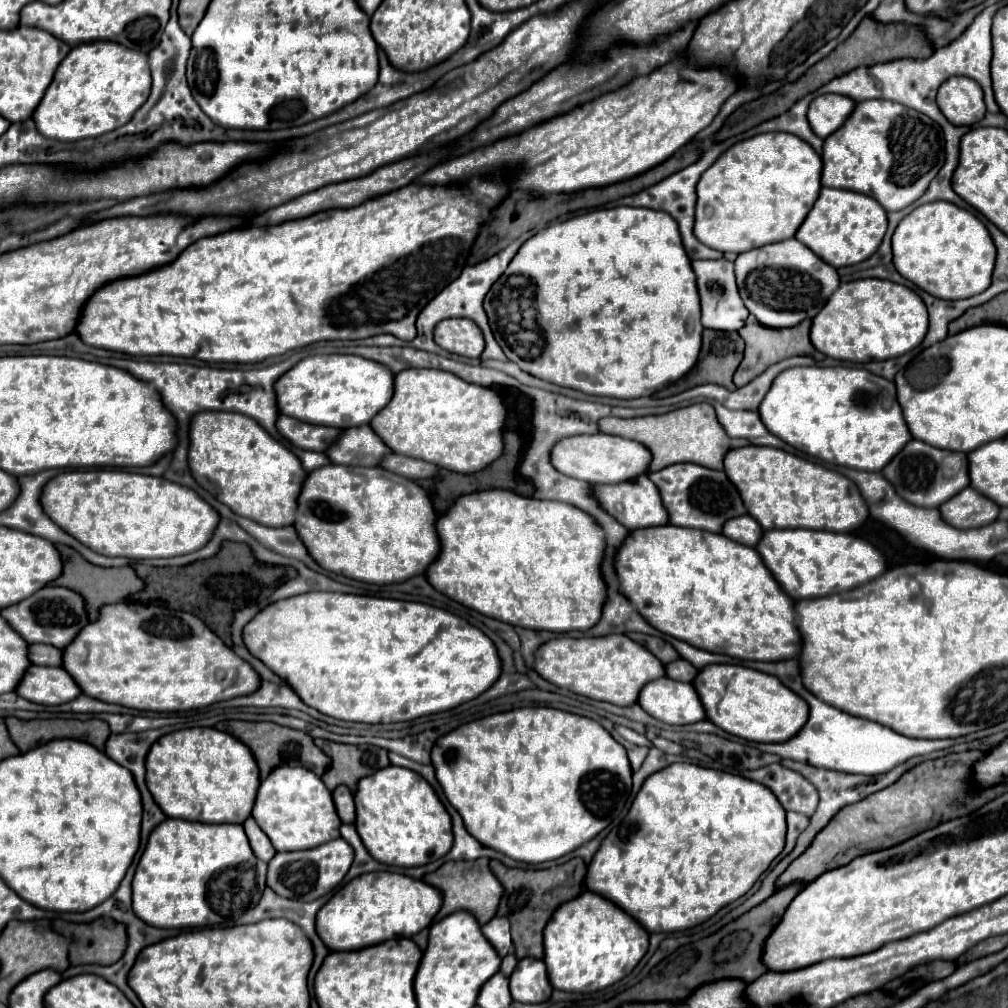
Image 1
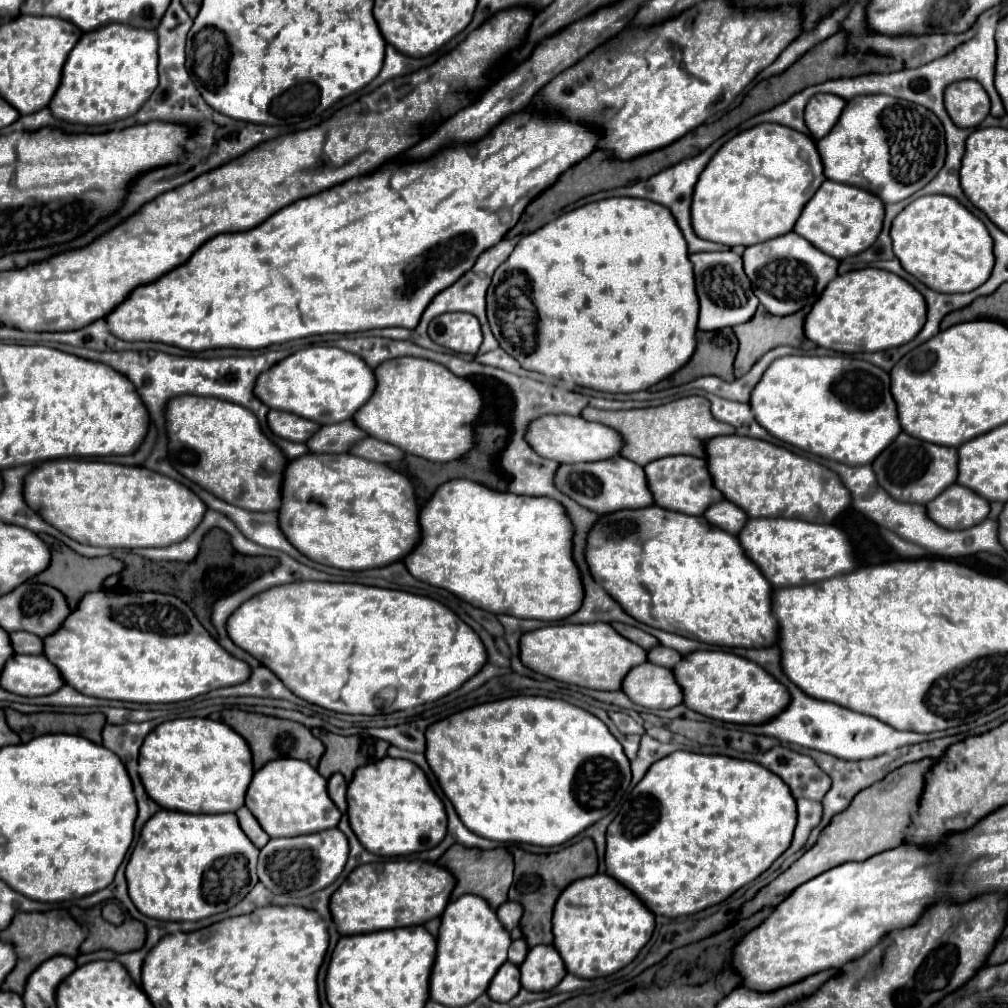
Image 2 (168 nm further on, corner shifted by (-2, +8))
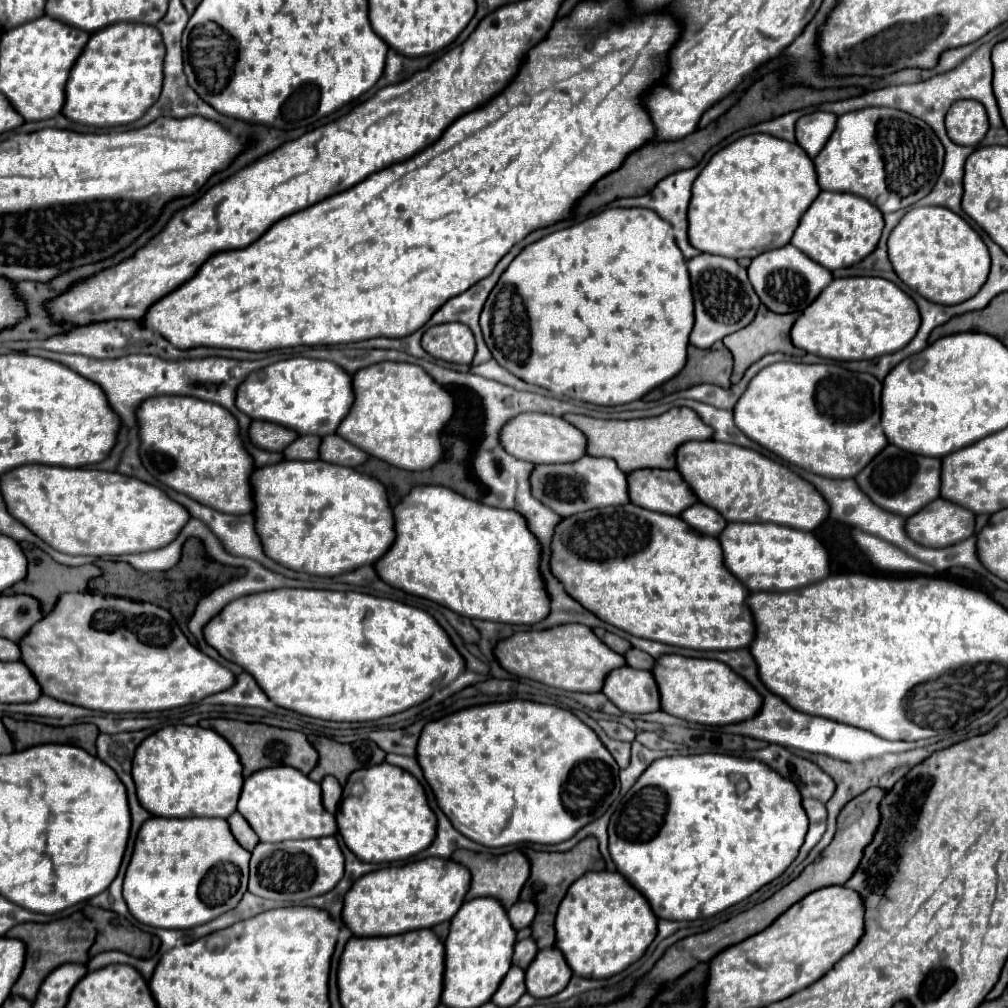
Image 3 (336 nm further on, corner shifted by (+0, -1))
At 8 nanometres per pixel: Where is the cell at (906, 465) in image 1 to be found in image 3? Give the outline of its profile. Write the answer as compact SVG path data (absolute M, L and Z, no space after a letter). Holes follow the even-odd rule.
M888 445L854 479L878 507L908 517L940 497L940 459L912 455Z

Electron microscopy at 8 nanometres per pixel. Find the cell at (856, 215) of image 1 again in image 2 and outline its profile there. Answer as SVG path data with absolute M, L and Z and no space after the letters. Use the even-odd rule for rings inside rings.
M826 180L812 196L812 200L804 206L794 226L794 232L806 238L810 244L818 246L818 250L822 250L824 254L830 254L832 258L840 260L870 248L882 230L882 222L884 222L884 202L878 196L856 186Z

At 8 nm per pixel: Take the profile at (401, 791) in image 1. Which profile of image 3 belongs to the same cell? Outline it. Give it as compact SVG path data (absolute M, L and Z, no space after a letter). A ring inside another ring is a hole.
M388 763L358 769L348 777L336 825L346 847L368 863L408 859L426 849L436 837L436 815L428 807L422 785L408 771Z

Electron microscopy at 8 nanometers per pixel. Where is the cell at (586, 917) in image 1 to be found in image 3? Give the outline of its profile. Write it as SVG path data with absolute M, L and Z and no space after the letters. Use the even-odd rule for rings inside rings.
M588 871L570 885L560 903L556 917L556 947L564 951L574 975L604 979L624 971L644 955L656 937L656 925L658 919L648 899L644 899L624 875L618 871ZM624 931L628 931L628 937L624 937Z

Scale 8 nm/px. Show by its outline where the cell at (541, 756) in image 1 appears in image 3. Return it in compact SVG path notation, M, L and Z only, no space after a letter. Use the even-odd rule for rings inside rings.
M524 699L476 705L426 723L416 759L434 791L438 807L454 829L486 847L522 841L544 845L566 841L578 829L604 815L620 793L618 765L588 725L566 709Z

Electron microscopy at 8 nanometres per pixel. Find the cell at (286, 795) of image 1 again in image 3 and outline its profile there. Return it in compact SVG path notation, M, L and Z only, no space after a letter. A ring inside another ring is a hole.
M286 765L260 769L244 779L244 787L238 799L238 813L250 823L254 833L264 843L312 837L318 839L336 833L334 815L324 811L320 803L320 785Z

